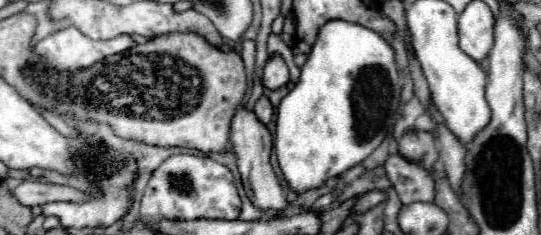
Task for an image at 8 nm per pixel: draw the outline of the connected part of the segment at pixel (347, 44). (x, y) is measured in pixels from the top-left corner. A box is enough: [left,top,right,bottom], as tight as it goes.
[275,20,401,192]

